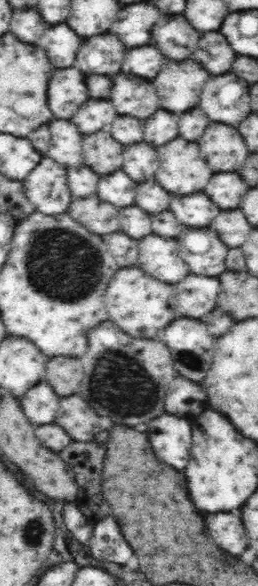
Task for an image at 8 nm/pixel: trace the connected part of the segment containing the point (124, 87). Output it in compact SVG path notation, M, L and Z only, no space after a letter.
M123 73L115 77L111 101L119 115L133 115L139 119L151 117L159 107L159 97L151 83L143 81L141 77L129 79Z

